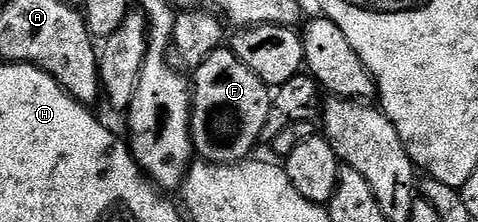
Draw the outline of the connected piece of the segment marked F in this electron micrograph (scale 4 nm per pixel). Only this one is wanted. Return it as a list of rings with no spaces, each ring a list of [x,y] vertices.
[[[231,49],[212,51],[191,75],[189,131],[193,134],[194,152],[214,165],[244,163],[254,154],[253,146],[261,143],[270,98],[270,88]]]

